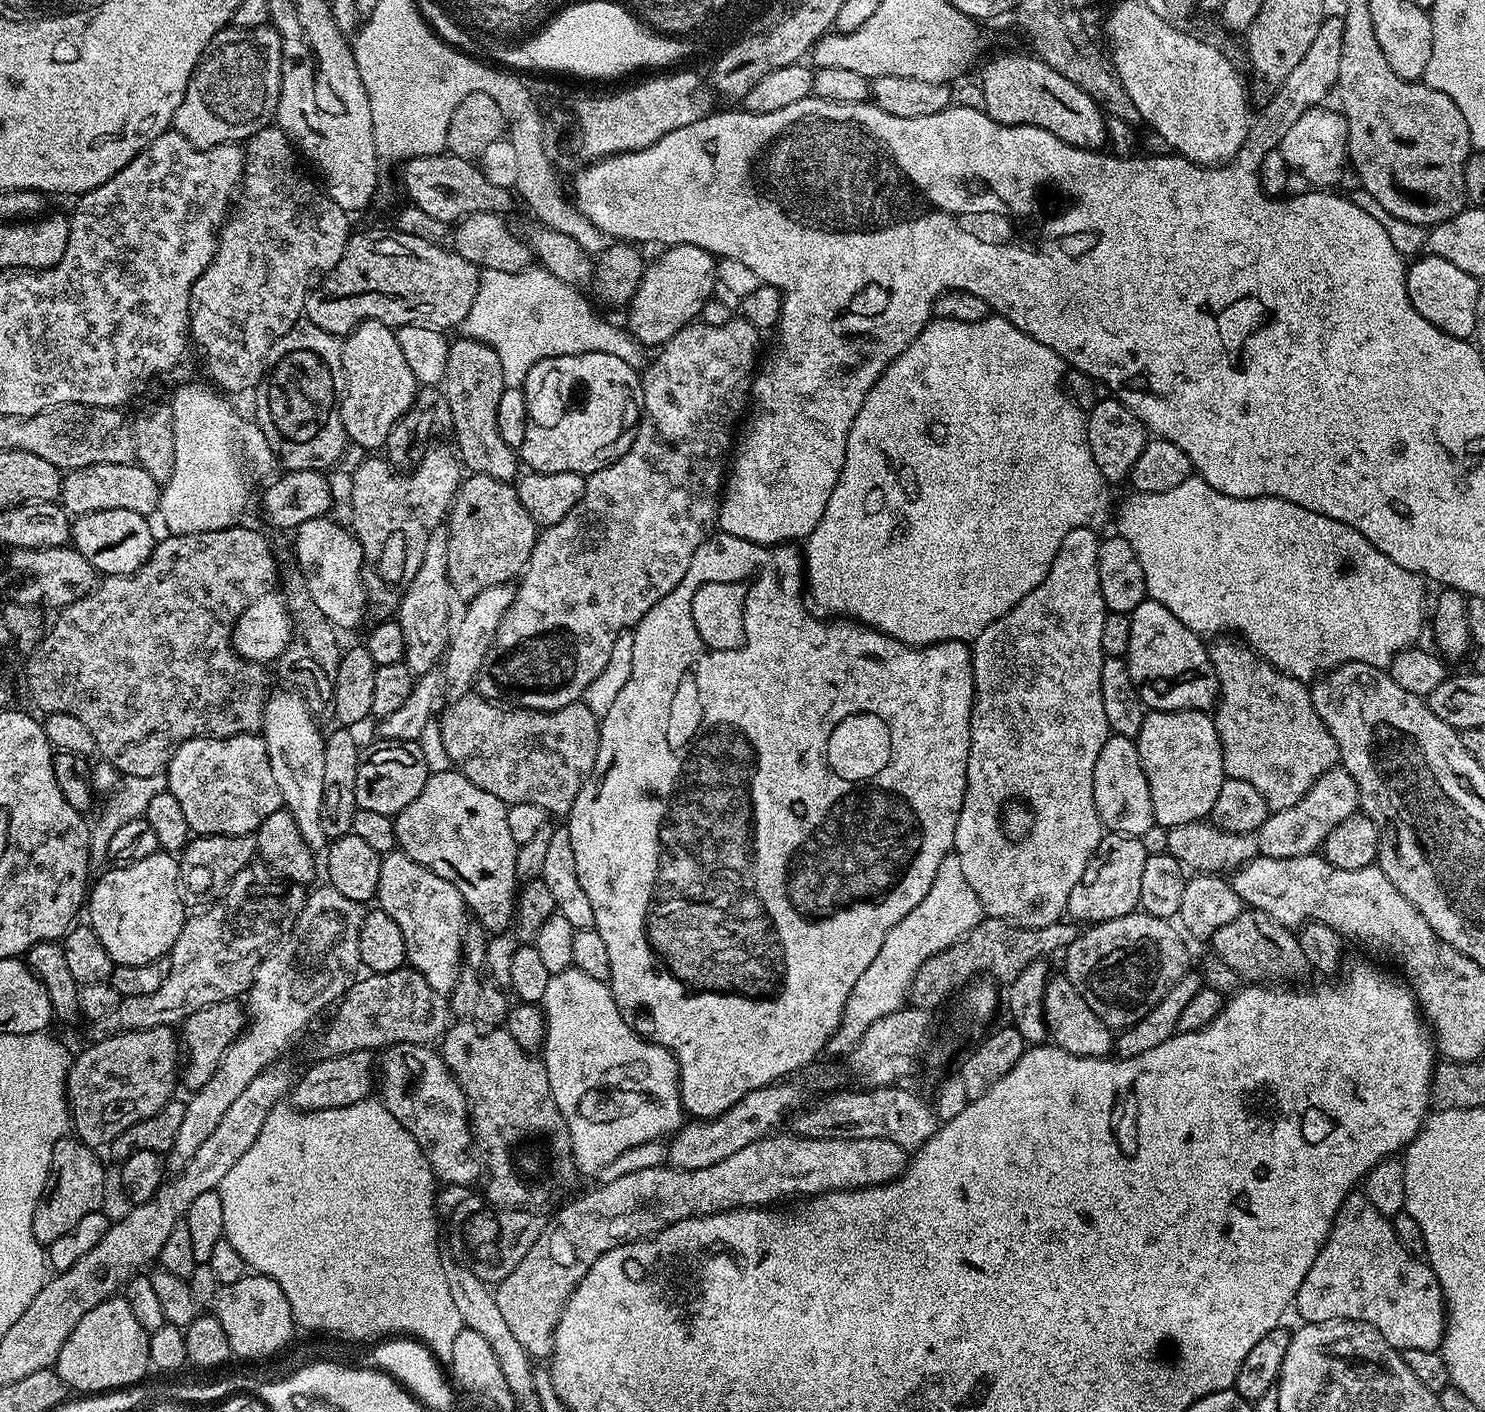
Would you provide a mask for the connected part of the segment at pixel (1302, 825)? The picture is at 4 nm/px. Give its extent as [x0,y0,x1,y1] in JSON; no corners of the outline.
[1254,766,1360,858]

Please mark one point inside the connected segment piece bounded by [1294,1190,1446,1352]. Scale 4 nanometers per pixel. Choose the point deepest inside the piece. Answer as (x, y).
(1362, 1272)

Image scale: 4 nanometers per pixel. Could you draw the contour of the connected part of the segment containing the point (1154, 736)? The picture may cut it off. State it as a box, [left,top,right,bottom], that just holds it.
[1134,708,1226,830]

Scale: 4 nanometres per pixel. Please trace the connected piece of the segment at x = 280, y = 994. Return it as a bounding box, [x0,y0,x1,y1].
[166,886,363,1173]

